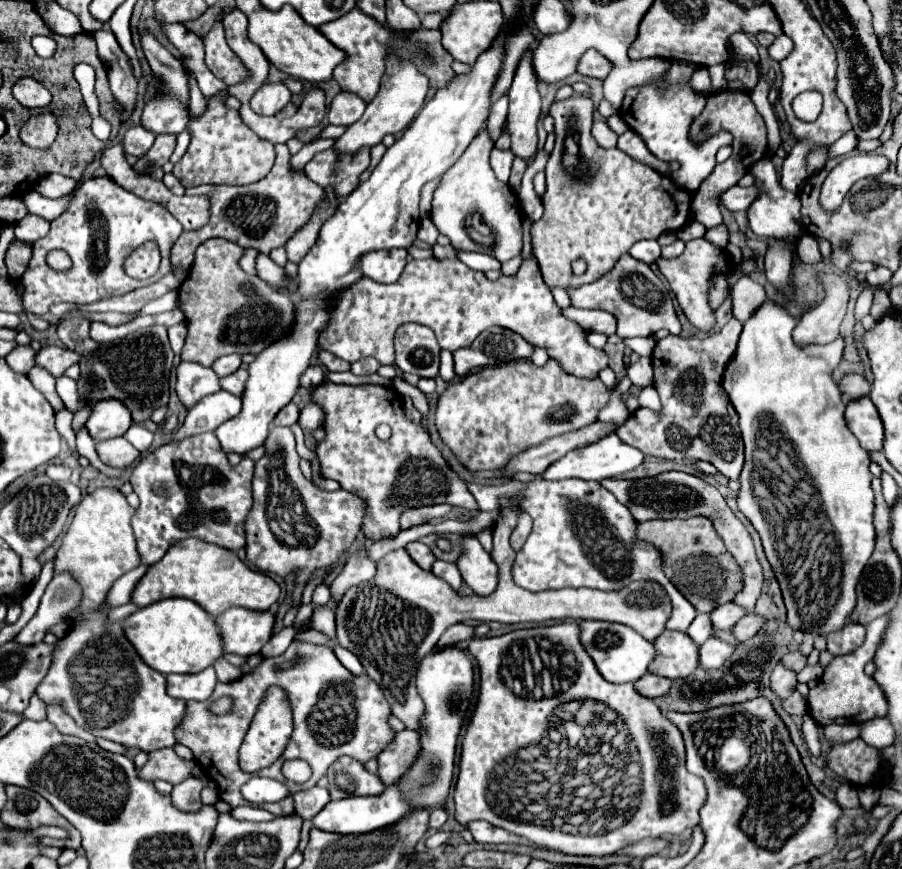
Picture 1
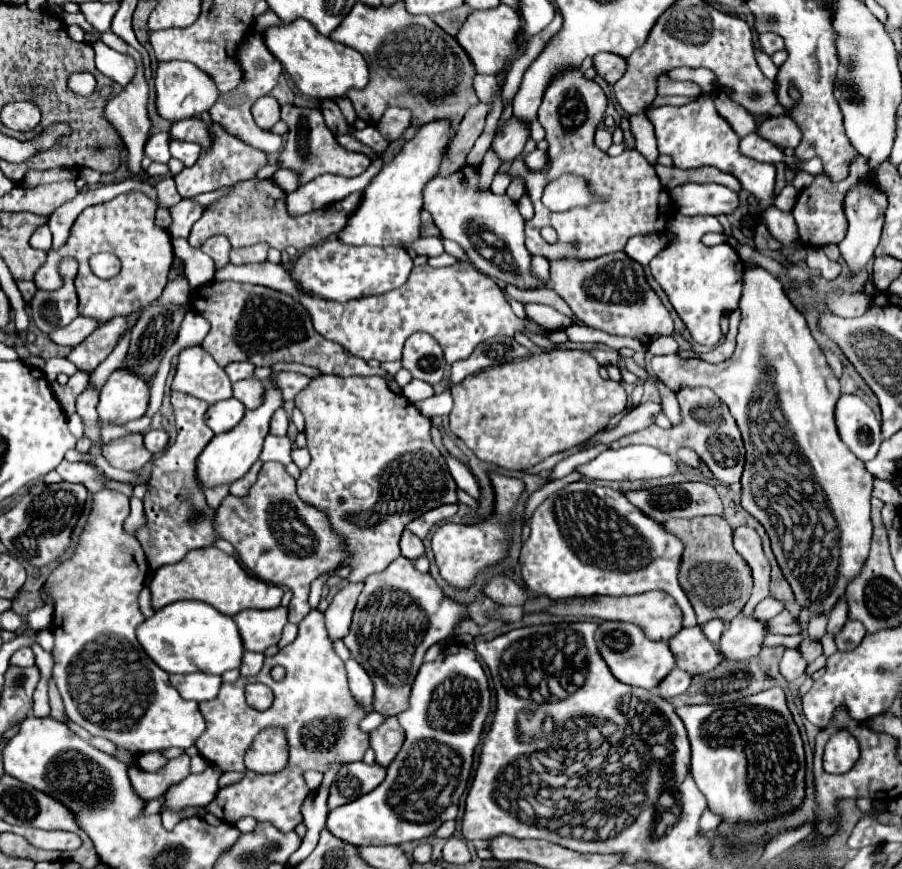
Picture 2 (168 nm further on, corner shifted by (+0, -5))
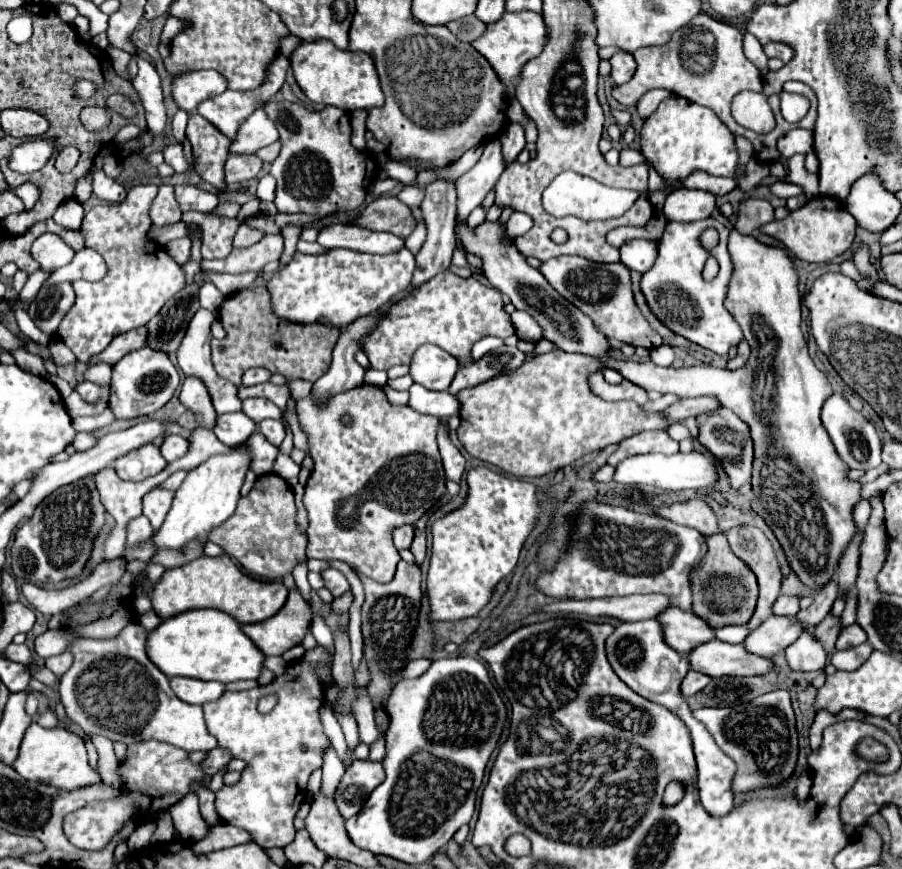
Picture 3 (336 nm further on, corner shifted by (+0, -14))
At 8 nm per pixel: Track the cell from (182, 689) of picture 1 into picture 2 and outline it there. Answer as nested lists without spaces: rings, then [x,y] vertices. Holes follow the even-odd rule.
[[[190,673],[190,675],[170,675],[172,685],[180,693],[180,697],[190,701],[210,701],[216,697],[222,679],[210,673]]]

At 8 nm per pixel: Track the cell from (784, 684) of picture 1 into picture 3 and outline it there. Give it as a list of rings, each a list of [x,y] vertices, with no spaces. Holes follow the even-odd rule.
[[[804,632],[792,646],[786,648],[786,660],[796,672],[810,672],[826,666],[826,650],[812,632]]]

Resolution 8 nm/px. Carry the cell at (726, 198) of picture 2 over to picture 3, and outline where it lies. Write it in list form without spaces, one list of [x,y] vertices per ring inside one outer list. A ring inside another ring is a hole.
[[[674,190],[664,202],[664,214],[668,220],[678,222],[694,222],[708,218],[716,208],[716,196],[704,190]]]

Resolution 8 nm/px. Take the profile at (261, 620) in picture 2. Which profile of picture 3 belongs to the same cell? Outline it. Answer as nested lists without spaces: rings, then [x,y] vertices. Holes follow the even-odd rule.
[[[292,588],[278,614],[260,624],[242,624],[240,628],[266,656],[280,656],[292,646],[302,644],[304,634],[310,632],[310,622],[312,610],[308,602],[304,602],[298,588]]]

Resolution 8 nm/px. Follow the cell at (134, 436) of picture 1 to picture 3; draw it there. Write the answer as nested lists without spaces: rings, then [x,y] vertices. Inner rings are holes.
[[[166,436],[162,446],[160,446],[160,452],[164,456],[166,462],[174,462],[178,458],[182,458],[190,448],[190,442],[188,438],[182,438],[182,436]]]

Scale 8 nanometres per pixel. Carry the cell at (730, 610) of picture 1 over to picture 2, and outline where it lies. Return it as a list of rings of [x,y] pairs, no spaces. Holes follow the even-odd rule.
[[[766,597],[766,599],[760,601],[760,605],[754,609],[752,617],[760,619],[760,621],[768,621],[768,619],[772,619],[774,615],[778,615],[782,609],[784,609],[784,607],[782,607],[780,601],[776,601],[776,599],[772,599],[772,597]]]

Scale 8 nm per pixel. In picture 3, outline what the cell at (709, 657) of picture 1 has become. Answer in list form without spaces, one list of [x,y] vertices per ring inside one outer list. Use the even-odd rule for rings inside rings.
[[[770,616],[744,640],[744,646],[752,654],[770,658],[796,642],[804,630],[806,626],[796,616]]]

